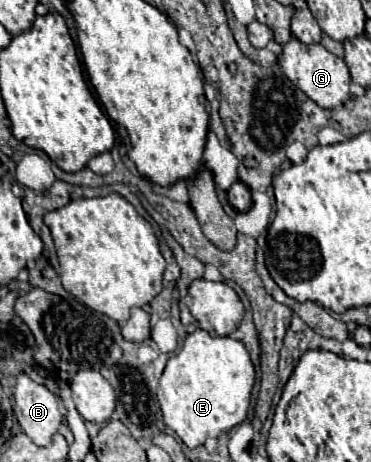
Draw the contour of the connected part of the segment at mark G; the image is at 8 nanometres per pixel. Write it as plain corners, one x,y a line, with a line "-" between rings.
292,38
282,54
280,54
280,66
288,80
296,84
310,100
314,100
320,108
336,108
342,106
350,98
350,72
342,58
330,54
322,44
304,44
298,38

